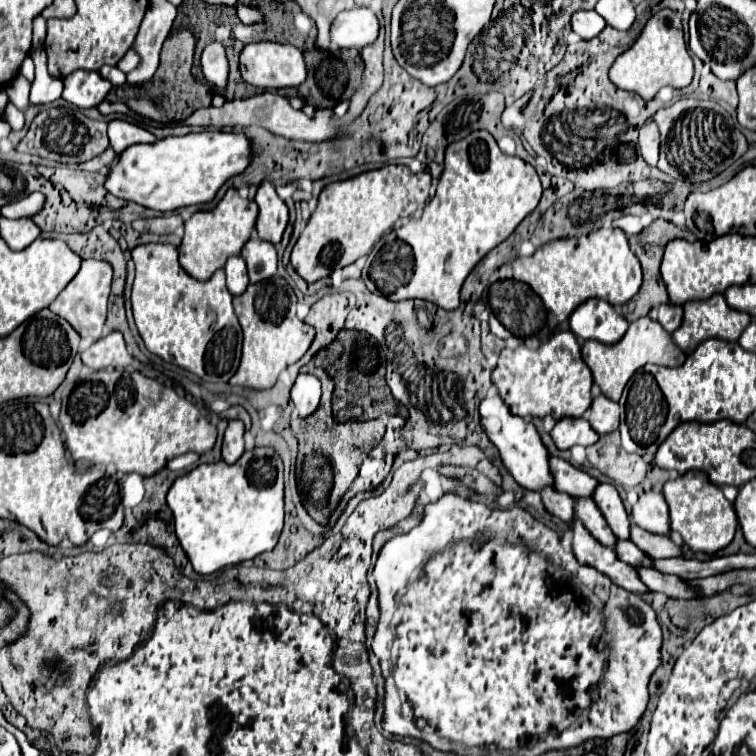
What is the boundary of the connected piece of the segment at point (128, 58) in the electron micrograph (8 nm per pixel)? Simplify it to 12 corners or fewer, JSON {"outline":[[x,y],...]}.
{"outline":[[134,48],[118,62],[124,74],[140,66],[140,56]]}

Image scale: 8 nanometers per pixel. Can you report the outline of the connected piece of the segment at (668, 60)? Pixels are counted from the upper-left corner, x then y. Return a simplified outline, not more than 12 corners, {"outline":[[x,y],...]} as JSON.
{"outline":[[656,12],[610,68],[652,100],[694,76],[680,14]]}

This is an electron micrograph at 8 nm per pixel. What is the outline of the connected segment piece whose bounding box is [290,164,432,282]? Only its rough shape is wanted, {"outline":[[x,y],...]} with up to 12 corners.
{"outline":[[398,164],[324,186],[292,250],[306,282],[370,254],[428,200]]}

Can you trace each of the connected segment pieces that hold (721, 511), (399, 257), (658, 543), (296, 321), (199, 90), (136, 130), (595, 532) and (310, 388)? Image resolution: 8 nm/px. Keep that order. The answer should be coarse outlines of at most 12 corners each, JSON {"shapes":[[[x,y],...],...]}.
{"shapes":[[[706,472],[664,484],[670,530],[694,552],[732,542],[738,516]],[[488,130],[446,148],[436,196],[370,266],[444,310],[540,198]],[[632,524],[630,540],[652,558],[682,558],[670,536]],[[282,276],[234,296],[244,332],[230,384],[272,388],[316,332]],[[180,28],[144,84],[114,88],[136,114],[180,124],[212,106],[192,76],[196,38]],[[112,120],[110,146],[116,154],[132,144],[154,142],[148,130]],[[578,498],[578,520],[608,548],[618,538],[588,498]],[[300,374],[290,398],[302,418],[320,402],[320,380]]]}

